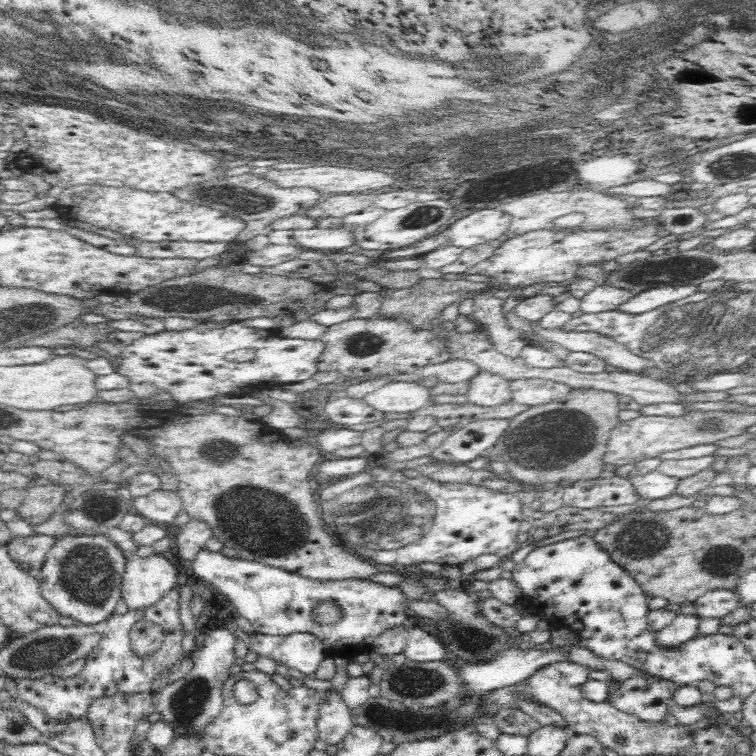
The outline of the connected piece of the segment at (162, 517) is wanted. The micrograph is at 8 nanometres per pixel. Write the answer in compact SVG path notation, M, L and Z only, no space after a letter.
M154 490L146 496L133 499L132 502L133 511L136 514L140 514L146 520L152 520L156 524L174 522L178 512L183 510L183 503L176 491Z

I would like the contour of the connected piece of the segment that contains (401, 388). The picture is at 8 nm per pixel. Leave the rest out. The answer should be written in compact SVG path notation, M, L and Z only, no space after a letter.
M392 381L362 399L380 412L402 416L426 406L430 396L430 389L418 382Z

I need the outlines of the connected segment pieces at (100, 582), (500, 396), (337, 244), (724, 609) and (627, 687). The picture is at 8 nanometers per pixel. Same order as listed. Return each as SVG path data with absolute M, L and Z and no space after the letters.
M102 534L56 536L37 576L42 596L62 617L101 628L121 599L121 578L127 557Z
M481 370L468 384L466 398L473 405L500 406L512 400L509 381L488 371Z
M300 229L294 232L293 238L306 250L342 250L354 244L352 232L348 230Z
M726 589L711 590L695 600L697 616L701 618L722 618L741 606L748 607L734 591Z
M634 676L624 680L606 702L625 714L658 724L664 721L677 688L676 684L668 680L657 678L647 681Z

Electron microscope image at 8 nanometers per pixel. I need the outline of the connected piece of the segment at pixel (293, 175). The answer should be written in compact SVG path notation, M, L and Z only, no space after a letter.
M318 166L318 168L297 168L292 170L270 170L264 174L266 180L276 182L280 188L305 186L318 193L360 194L366 190L376 190L394 182L392 176L372 170L352 170L338 166Z

